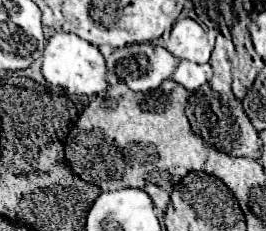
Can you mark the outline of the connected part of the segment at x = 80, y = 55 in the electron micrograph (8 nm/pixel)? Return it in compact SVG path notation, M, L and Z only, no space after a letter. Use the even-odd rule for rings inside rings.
M57 33L47 41L47 47L43 51L43 75L47 79L47 83L63 87L69 93L75 95L101 95L107 91L109 83L107 83L107 67L105 67L105 59L101 55L101 51L79 39L77 35L71 33Z

